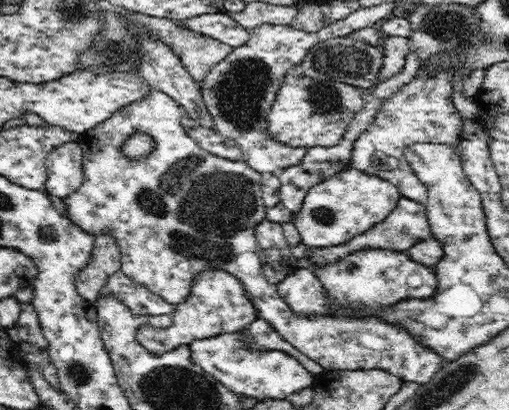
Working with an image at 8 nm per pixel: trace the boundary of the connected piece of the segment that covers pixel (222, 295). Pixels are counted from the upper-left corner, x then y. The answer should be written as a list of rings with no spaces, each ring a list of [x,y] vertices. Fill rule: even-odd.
[[[206,269],[196,273],[189,297],[178,303],[171,312],[172,322],[167,329],[155,329],[149,325],[142,325],[137,329],[135,338],[139,344],[152,354],[162,355],[177,346],[189,345],[195,340],[219,336],[224,333],[241,332],[245,325],[257,319],[255,306],[249,297],[245,296],[243,285],[233,274],[219,269]]]

